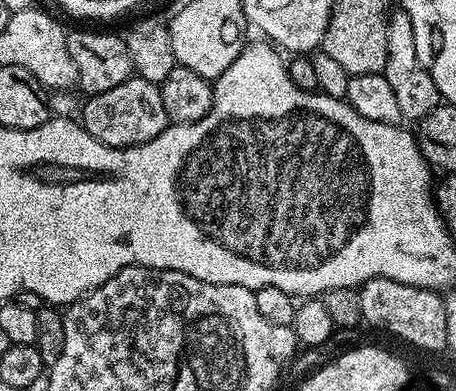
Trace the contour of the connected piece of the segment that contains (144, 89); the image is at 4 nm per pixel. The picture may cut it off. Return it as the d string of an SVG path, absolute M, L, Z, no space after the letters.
M133 74L122 86L114 86L105 92L93 92L87 97L84 109L78 115L79 123L84 125L98 142L115 148L132 148L135 144L145 144L169 126L166 106L162 106L159 84Z

